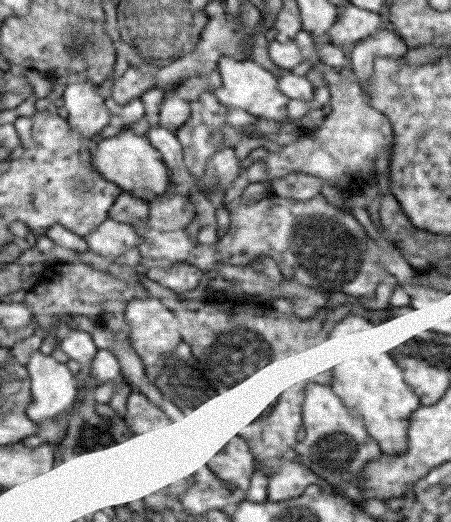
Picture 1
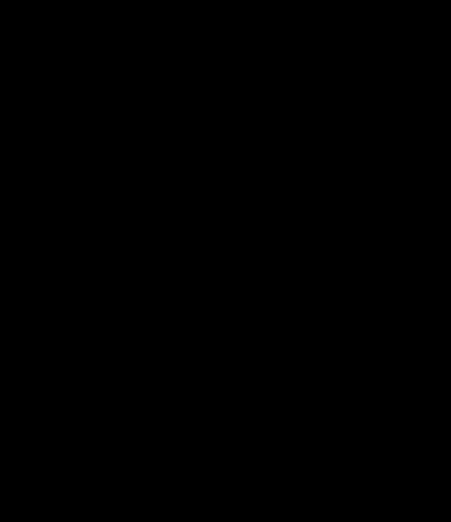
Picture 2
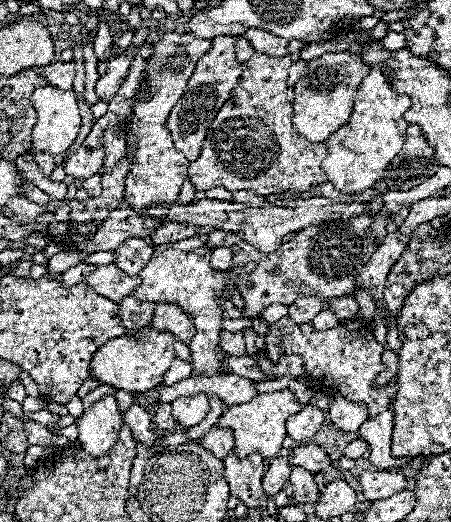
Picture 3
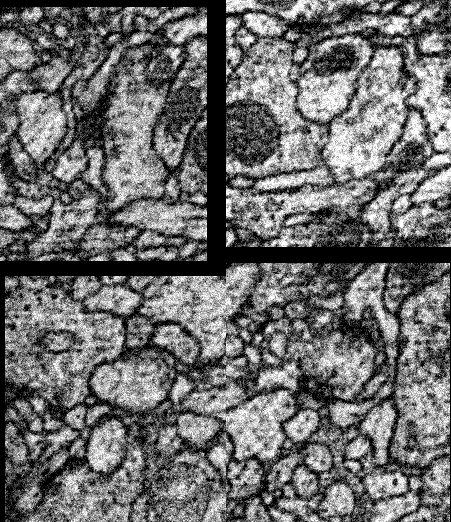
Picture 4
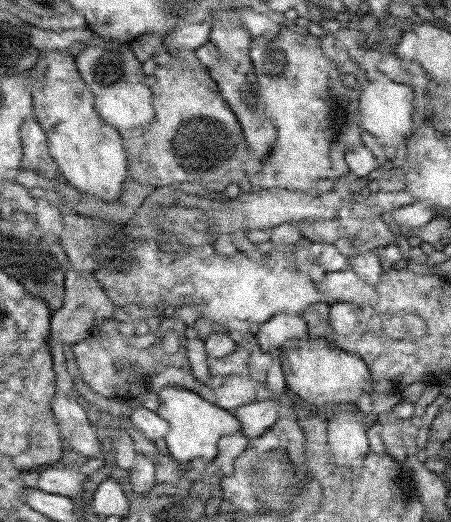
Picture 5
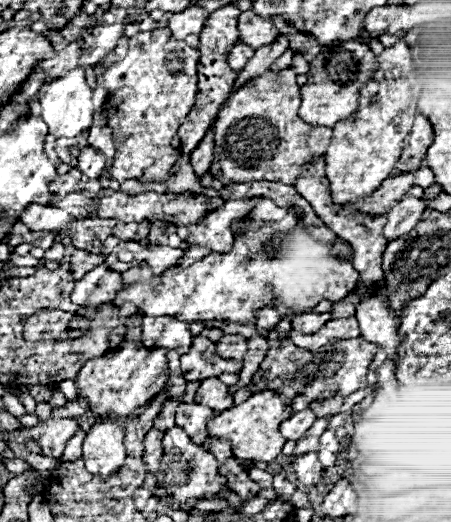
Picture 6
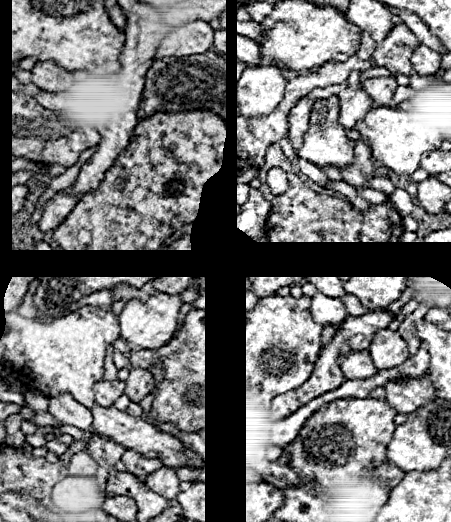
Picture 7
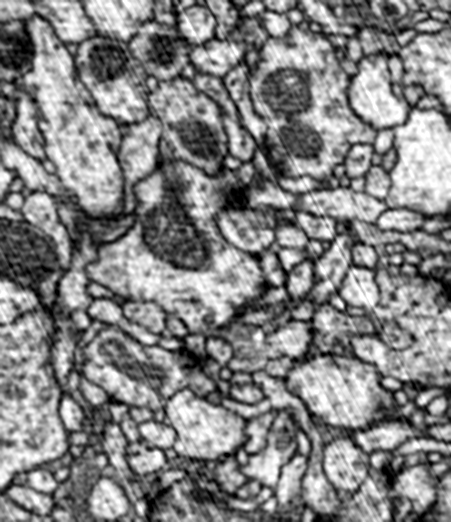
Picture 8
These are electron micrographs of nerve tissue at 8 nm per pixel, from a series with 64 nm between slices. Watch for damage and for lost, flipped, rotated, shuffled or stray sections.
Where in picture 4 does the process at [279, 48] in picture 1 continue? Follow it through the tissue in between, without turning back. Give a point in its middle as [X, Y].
[317, 457]

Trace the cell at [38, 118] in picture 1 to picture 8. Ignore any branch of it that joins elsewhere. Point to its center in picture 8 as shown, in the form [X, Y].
[441, 356]

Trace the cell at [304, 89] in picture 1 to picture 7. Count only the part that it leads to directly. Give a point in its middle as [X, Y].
[436, 162]

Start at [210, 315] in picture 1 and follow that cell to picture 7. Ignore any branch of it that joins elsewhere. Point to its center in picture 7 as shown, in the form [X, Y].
[343, 441]

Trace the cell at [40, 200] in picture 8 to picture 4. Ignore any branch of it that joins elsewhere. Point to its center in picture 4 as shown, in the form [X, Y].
[402, 204]

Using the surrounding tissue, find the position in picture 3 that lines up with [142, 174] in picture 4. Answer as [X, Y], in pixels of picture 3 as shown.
[161, 167]

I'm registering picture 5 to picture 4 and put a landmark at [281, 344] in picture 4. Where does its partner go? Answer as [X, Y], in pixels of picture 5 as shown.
[168, 342]

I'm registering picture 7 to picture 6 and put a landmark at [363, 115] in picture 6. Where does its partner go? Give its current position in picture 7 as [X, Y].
[438, 479]

